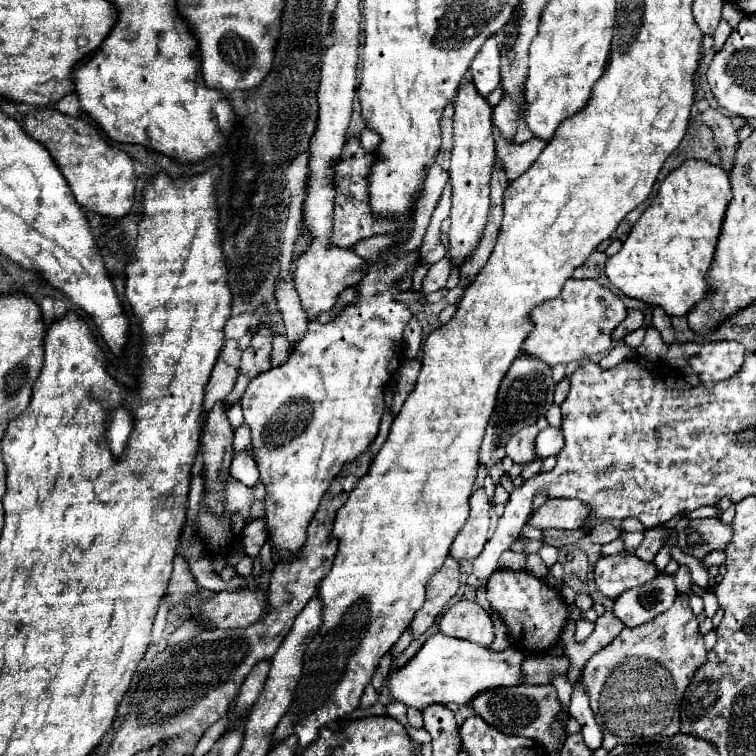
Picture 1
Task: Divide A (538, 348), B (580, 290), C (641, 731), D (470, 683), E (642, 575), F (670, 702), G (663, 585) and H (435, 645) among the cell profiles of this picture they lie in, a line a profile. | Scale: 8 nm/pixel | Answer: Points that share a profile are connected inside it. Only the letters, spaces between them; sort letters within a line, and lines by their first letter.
A B
C F
D H
E
G

